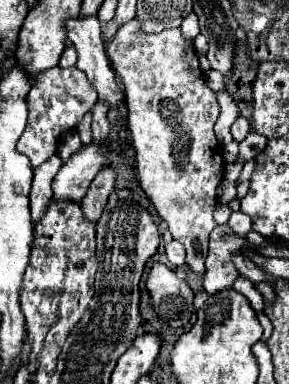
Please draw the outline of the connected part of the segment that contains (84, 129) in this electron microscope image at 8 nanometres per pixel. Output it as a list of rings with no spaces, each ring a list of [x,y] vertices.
[[[91,111],[85,115],[85,119],[79,123],[79,127],[77,127],[77,131],[79,131],[79,137],[81,137],[81,141],[83,141],[83,145],[89,145],[91,141],[93,141],[93,137],[91,137]]]

